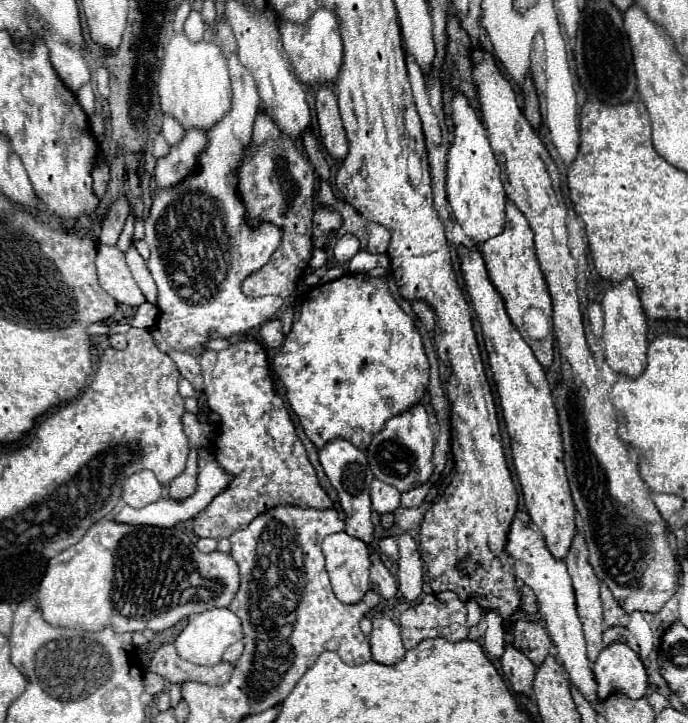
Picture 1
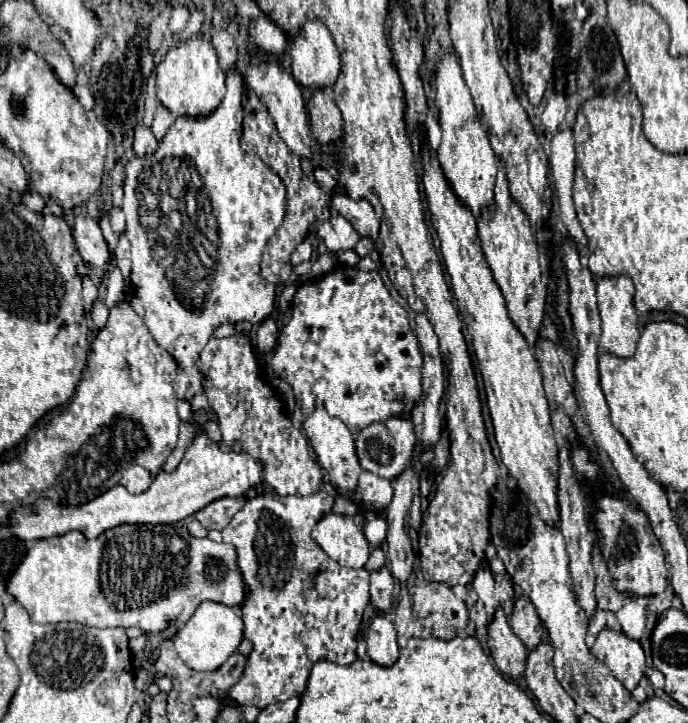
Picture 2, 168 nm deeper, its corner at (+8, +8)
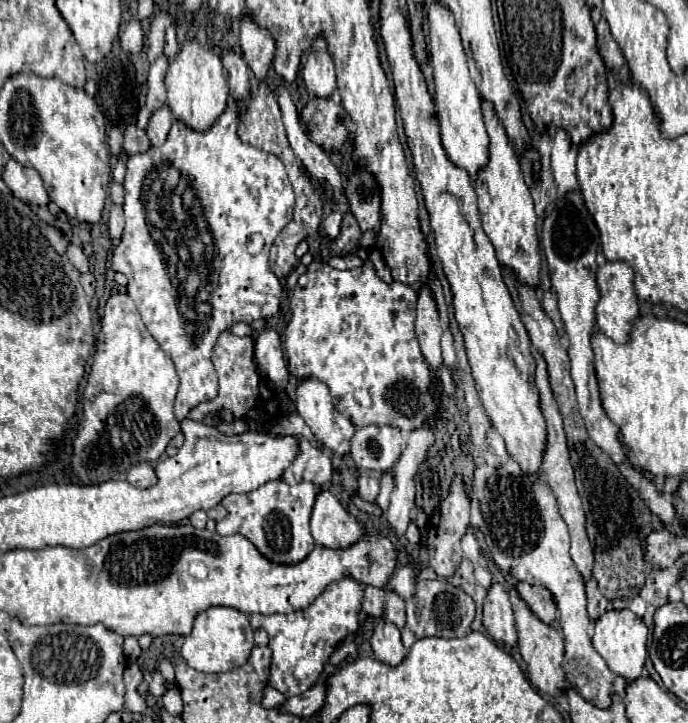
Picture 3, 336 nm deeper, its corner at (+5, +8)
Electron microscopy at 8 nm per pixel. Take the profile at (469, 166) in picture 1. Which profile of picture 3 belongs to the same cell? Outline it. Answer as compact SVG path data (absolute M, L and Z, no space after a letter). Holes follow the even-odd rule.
M441 2L431 4L429 8L429 28L431 28L431 62L433 62L433 78L435 78L435 110L441 126L441 142L449 156L449 160L467 170L471 178L489 162L489 138L485 132L481 98L477 94L475 84L471 82L465 50L459 38L459 30L451 12Z

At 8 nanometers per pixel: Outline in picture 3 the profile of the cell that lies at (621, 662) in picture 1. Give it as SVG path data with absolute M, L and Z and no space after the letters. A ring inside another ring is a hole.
M609 610L595 622L593 628L593 646L605 658L607 666L627 682L639 678L643 664L647 660L647 626L631 610Z

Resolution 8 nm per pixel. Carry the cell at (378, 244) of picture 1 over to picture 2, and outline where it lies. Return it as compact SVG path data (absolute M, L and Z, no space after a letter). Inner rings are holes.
M336 194L332 206L352 224L352 228L364 238L378 238L378 220L368 200L354 200L348 194Z

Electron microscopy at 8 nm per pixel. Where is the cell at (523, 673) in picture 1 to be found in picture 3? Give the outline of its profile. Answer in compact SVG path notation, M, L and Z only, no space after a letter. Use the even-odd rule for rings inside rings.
M493 584L487 592L483 606L483 626L497 644L509 648L517 646L519 636L515 630L513 606L509 602L509 594L503 590L501 584Z

